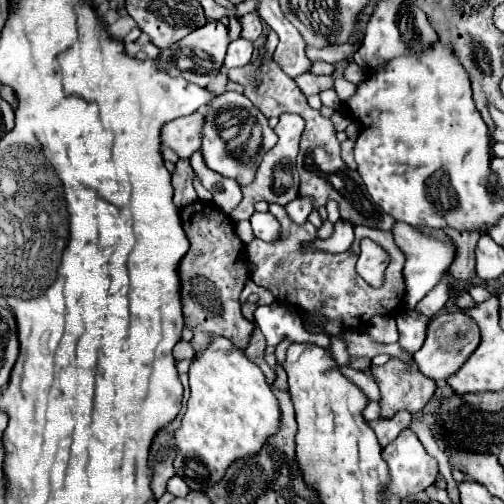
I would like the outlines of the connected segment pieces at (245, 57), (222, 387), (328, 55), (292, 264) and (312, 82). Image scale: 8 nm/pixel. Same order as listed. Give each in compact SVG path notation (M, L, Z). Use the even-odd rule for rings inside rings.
M237 39L229 45L227 49L227 57L225 57L225 67L243 67L251 61L253 55L253 43L247 39Z
M211 335L211 343L205 351L197 353L191 369L189 369L189 385L191 385L191 397L187 407L187 417L183 417L181 427L175 431L175 447L177 447L177 459L175 459L175 471L177 475L197 491L205 491L213 483L217 483L227 467L245 455L257 453L261 445L279 429L279 405L275 395L271 393L263 371L251 363L239 347L235 347L229 339L223 339L221 335Z
M345 43L345 45L327 45L323 49L315 49L315 47L307 47L307 57L311 61L327 61L327 63L339 63L343 59L347 59L355 47L351 43Z
M271 203L269 211L273 217L281 223L281 235L277 241L259 241L253 239L245 251L247 259L255 265L255 271L251 279L269 289L277 301L289 303L297 309L301 309L309 319L305 319L305 325L315 325L323 329L329 335L341 335L353 329L367 327L369 319L373 315L391 315L397 307L403 305L405 295L405 281L403 281L403 263L405 255L395 245L391 231L377 231L363 225L355 227L355 241L353 245L343 253L325 253L325 251L305 251L305 245L313 243L317 239L317 229L307 221L305 225L295 225L285 215L285 209L281 205ZM363 237L371 237L377 241L387 255L391 257L387 269L385 269L385 283L375 289L363 277L355 271L355 261L359 257L359 241Z
M303 73L295 77L295 83L305 95L313 95L313 93L321 93L323 89L333 87L333 77L317 77L311 73Z

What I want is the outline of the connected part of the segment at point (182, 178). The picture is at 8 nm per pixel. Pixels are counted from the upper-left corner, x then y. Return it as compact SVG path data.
M183 159L177 161L173 171L173 189L175 189L173 203L177 207L185 207L197 199L197 193L193 189L193 169L189 161L183 161Z

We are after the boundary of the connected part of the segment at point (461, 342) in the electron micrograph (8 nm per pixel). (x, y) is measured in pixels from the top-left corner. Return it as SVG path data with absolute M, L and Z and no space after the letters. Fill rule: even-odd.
M463 313L435 315L427 327L427 339L425 339L423 347L413 355L413 361L417 363L417 369L423 375L427 375L435 383L439 383L439 381L447 379L453 371L457 371L465 363L467 355L471 355L477 349L479 339L481 339L479 329L473 323L473 319L469 319L467 315L463 315Z

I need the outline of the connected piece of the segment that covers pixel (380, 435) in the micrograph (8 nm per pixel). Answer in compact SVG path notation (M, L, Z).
M401 411L391 419L377 419L377 421L369 421L369 427L375 431L379 445L387 447L403 429L407 429L411 423L411 413Z

